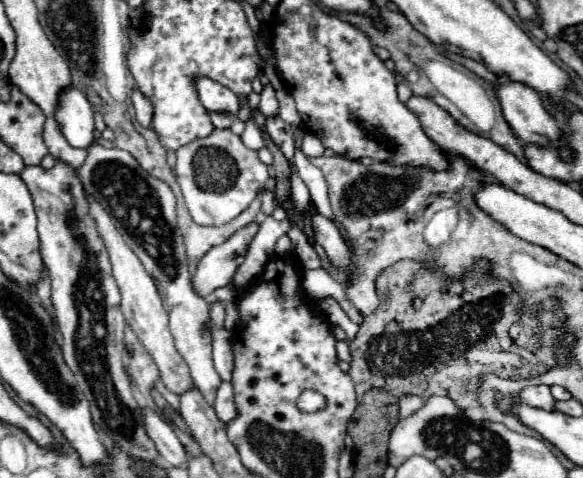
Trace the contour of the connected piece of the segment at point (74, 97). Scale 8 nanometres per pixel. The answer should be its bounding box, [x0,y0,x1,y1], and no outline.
[54,86,94,148]

